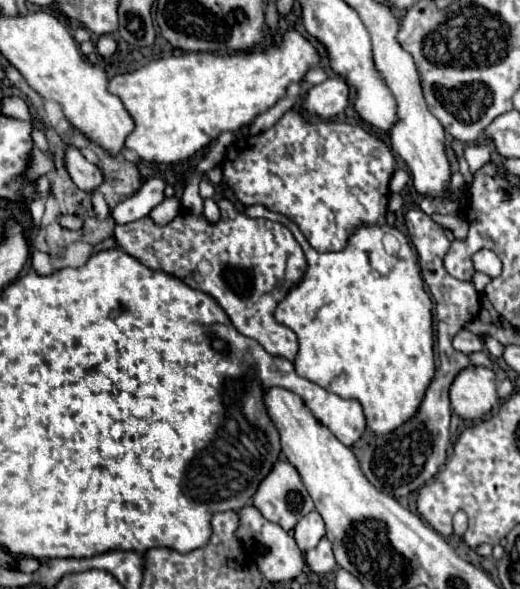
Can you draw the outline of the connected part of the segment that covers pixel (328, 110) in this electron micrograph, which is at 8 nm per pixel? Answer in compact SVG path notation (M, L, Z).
M329 77L307 91L303 107L321 119L331 119L349 105L349 85L341 77Z

